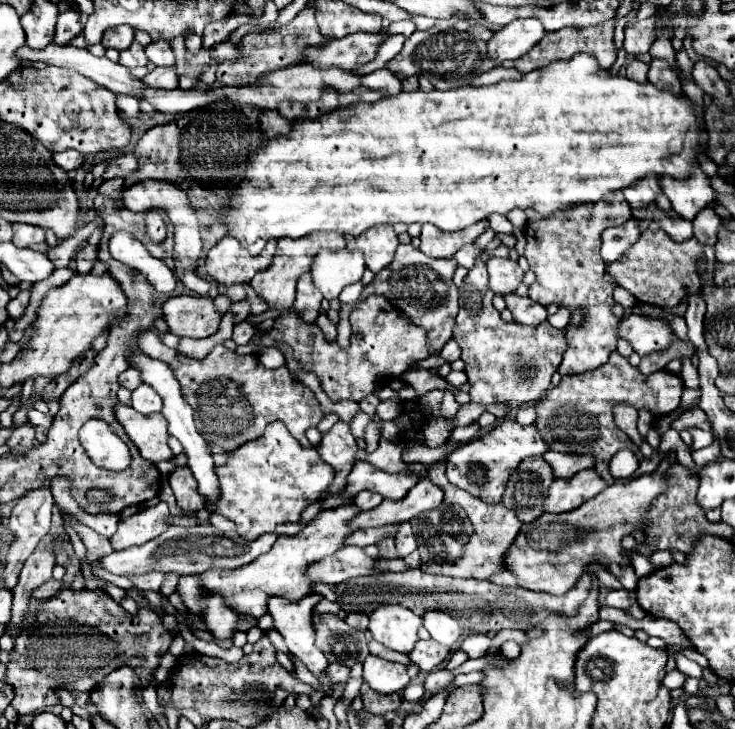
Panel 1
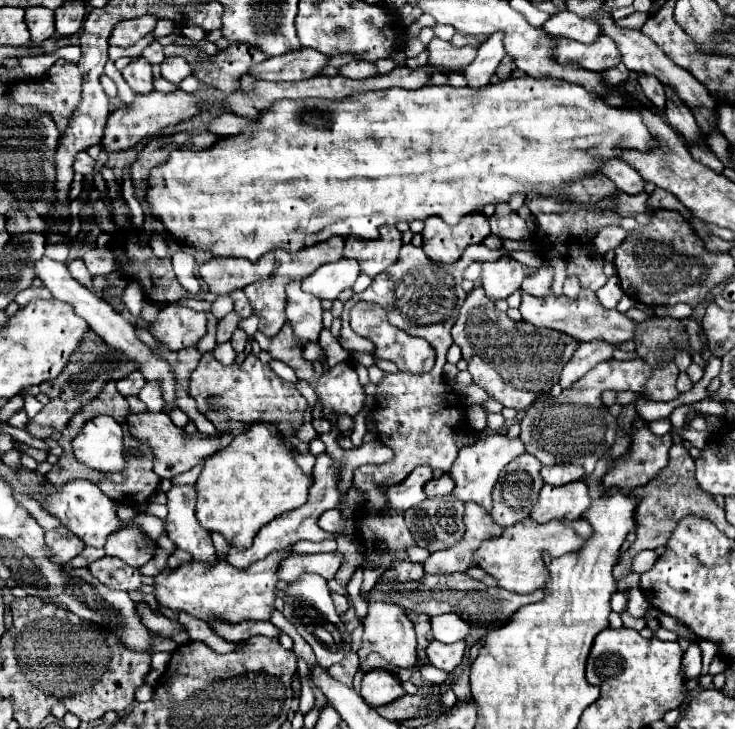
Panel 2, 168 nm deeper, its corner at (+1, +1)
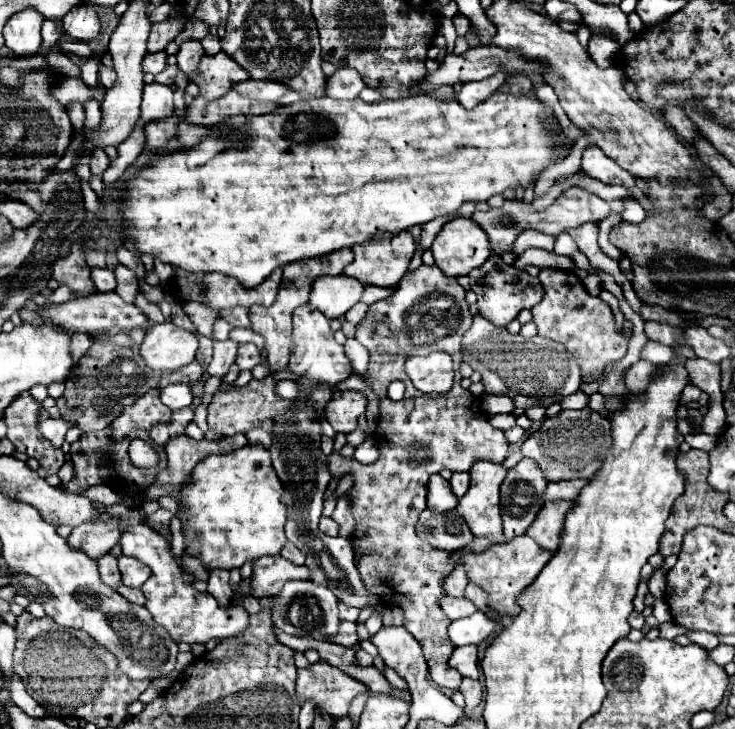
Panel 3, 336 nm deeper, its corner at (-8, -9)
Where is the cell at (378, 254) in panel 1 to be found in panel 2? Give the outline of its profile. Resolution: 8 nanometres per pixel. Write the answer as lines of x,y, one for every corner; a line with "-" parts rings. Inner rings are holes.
382,226
380,238
376,240
360,240
360,238
346,238
344,256
356,258
360,262
360,270
374,278
376,274
384,272
398,260
398,250
402,246
402,234
396,226

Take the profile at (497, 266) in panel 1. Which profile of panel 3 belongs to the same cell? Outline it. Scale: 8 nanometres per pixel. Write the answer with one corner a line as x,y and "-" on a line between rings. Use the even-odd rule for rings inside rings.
497,256
489,258
481,268
473,270
471,276
471,286
477,294
477,306
479,312
493,320
493,324
497,326
507,326
523,308
533,308
533,304
537,304
543,296
543,288
539,284
523,284
519,280
519,276
513,276
513,268
503,264
503,260
497,260

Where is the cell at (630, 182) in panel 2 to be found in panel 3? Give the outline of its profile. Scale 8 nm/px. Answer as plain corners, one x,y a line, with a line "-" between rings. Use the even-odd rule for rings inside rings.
587,148
583,152
583,162
581,168
587,176
601,180
603,184
613,184
613,186
625,186
627,190
635,188
635,178
619,168
613,160
609,160
599,148

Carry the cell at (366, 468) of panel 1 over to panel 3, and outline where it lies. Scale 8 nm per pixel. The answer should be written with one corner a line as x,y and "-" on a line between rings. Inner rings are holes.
433,474
427,486
427,508
431,512
445,512
455,506
457,506
457,498
453,496
449,482
443,480
439,474

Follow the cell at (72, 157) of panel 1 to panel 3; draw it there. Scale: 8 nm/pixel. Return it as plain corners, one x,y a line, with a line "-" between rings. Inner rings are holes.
101,148
95,150
95,152
91,154
91,174
101,176
107,168
109,168
109,158
107,158
107,154
105,154

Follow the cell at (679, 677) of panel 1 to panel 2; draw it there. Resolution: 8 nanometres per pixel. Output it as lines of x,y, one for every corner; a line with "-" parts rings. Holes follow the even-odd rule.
690,642
684,654
684,674
686,678
696,678
702,672
702,650
696,642

